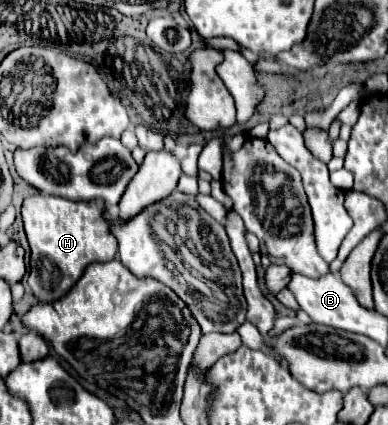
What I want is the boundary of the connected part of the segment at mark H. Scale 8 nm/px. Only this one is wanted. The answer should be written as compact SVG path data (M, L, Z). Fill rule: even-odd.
M36 194L32 198L26 198L22 204L22 220L24 220L24 230L30 242L30 276L28 276L28 286L34 294L34 298L40 304L54 302L62 298L82 276L84 268L92 262L106 262L116 256L116 238L110 232L108 222L102 216L104 204L102 200L90 200L90 202L74 202L68 198L58 198L58 196L46 196L46 194Z

